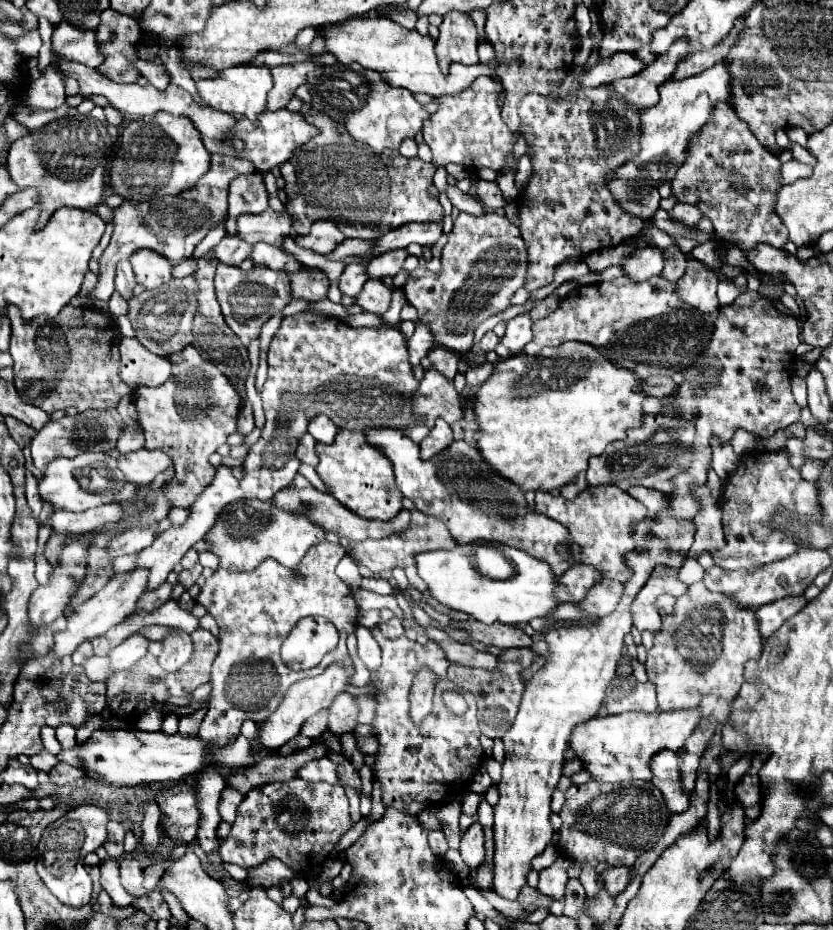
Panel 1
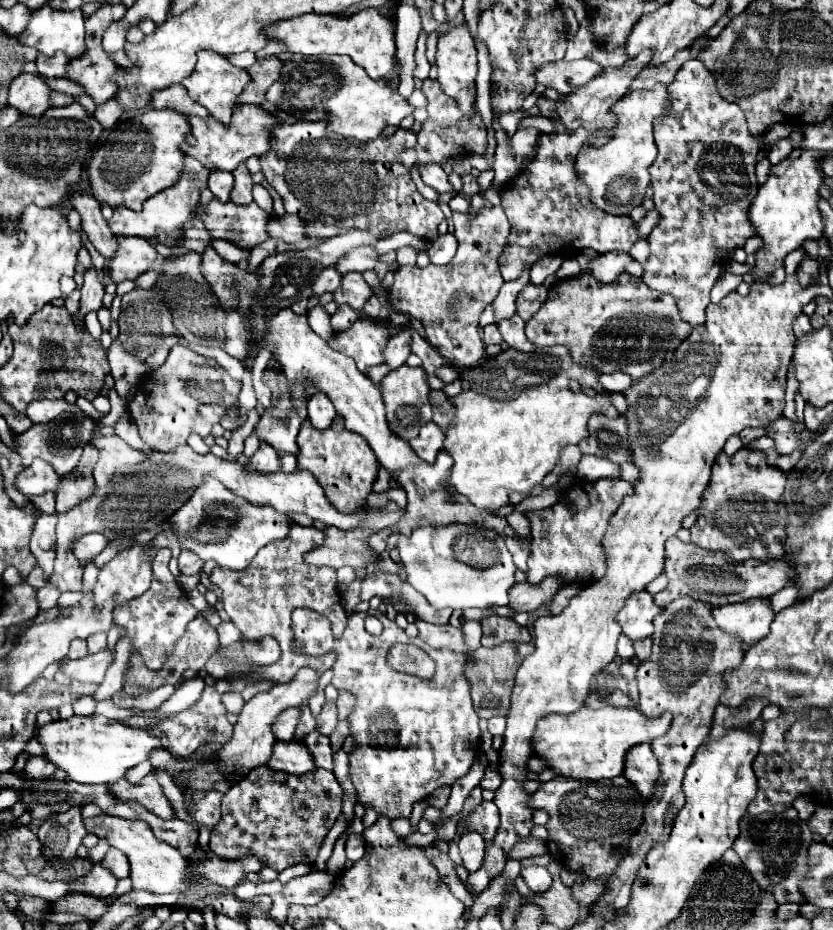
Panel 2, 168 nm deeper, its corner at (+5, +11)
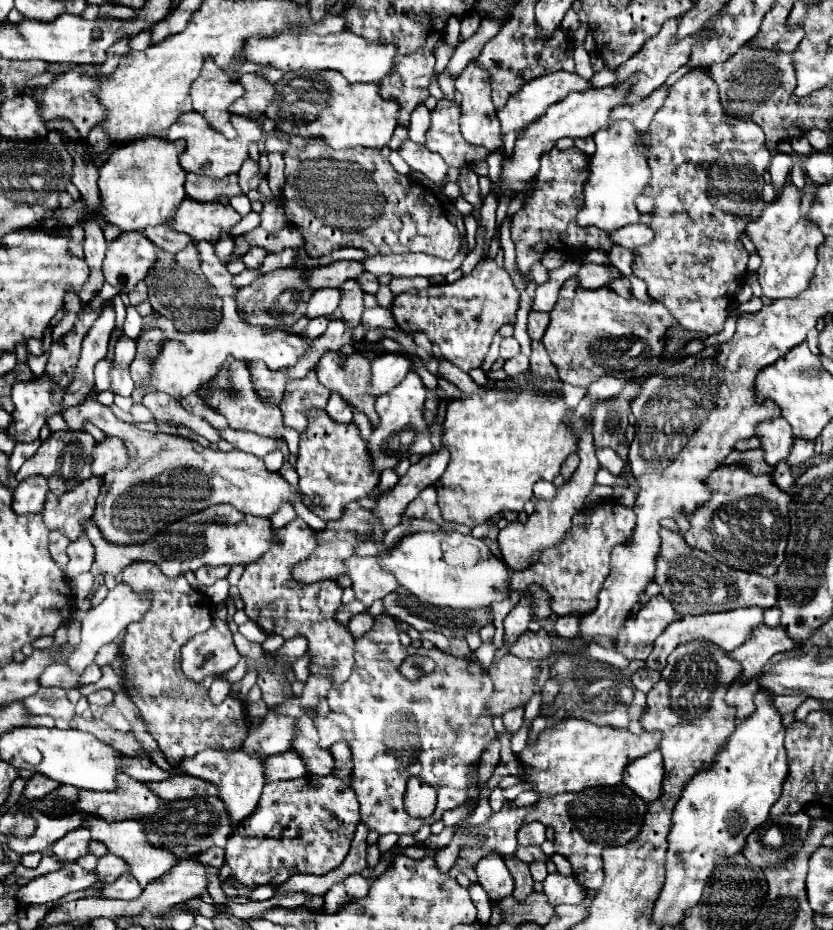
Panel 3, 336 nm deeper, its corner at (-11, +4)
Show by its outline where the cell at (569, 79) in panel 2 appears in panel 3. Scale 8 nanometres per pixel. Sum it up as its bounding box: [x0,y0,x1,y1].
[498,71,592,133]

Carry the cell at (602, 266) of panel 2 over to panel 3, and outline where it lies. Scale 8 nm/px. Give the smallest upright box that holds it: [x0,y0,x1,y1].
[576,263,614,289]

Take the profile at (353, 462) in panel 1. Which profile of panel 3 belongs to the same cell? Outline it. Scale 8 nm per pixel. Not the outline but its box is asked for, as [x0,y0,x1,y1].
[296,409,380,521]

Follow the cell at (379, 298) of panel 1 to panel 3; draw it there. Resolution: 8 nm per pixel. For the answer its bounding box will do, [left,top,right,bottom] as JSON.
[340,279,364,327]

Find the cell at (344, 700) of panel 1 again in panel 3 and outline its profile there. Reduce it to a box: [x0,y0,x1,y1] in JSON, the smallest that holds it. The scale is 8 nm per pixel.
[314,717,344,749]

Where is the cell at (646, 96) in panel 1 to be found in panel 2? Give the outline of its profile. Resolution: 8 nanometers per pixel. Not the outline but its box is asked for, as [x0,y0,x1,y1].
[556,64,642,132]

